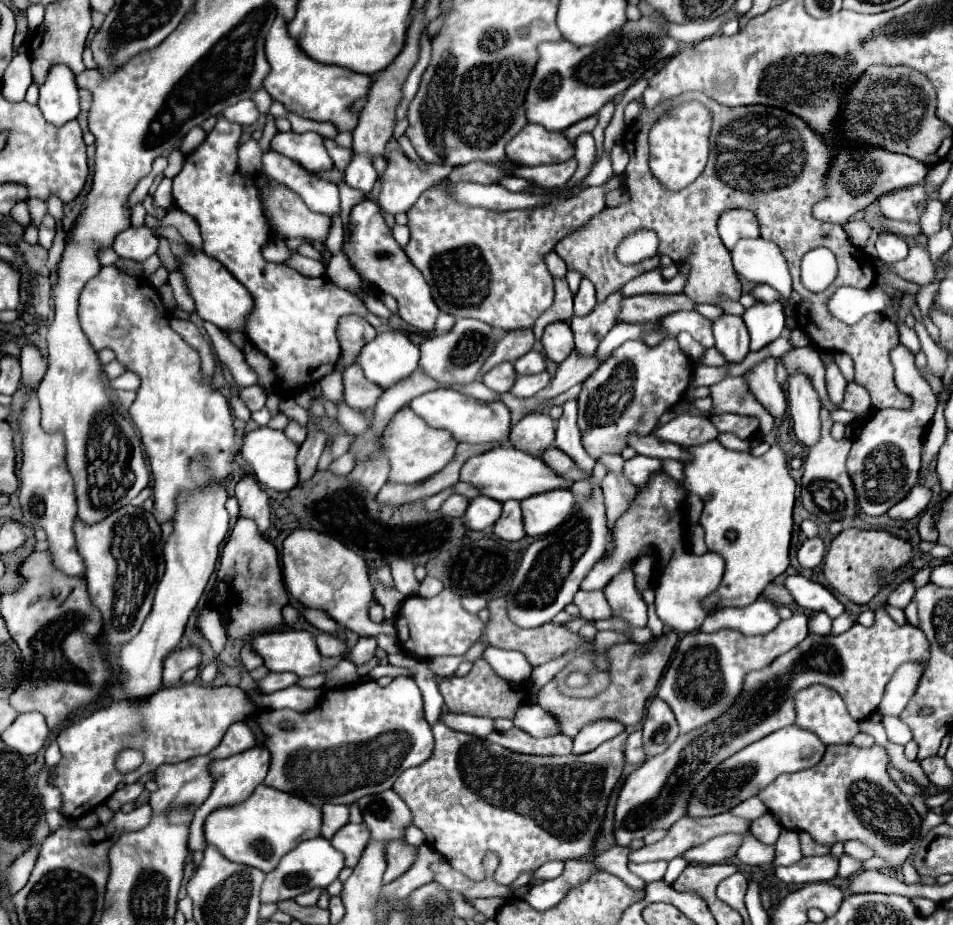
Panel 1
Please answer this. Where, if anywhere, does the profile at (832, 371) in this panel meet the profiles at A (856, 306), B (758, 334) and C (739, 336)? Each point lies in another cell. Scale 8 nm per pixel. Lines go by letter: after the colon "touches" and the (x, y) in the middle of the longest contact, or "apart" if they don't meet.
A: apart
B: apart
C: apart

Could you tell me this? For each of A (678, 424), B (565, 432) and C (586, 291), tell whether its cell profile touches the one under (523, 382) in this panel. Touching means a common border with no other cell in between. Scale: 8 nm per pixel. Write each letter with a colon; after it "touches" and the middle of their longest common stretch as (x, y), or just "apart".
A: apart
B: apart
C: apart

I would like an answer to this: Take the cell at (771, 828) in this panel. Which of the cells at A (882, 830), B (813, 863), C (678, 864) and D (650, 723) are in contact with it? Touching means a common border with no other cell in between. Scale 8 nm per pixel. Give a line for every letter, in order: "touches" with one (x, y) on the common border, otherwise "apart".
A: touches (775, 817)
B: apart
C: apart
D: apart

